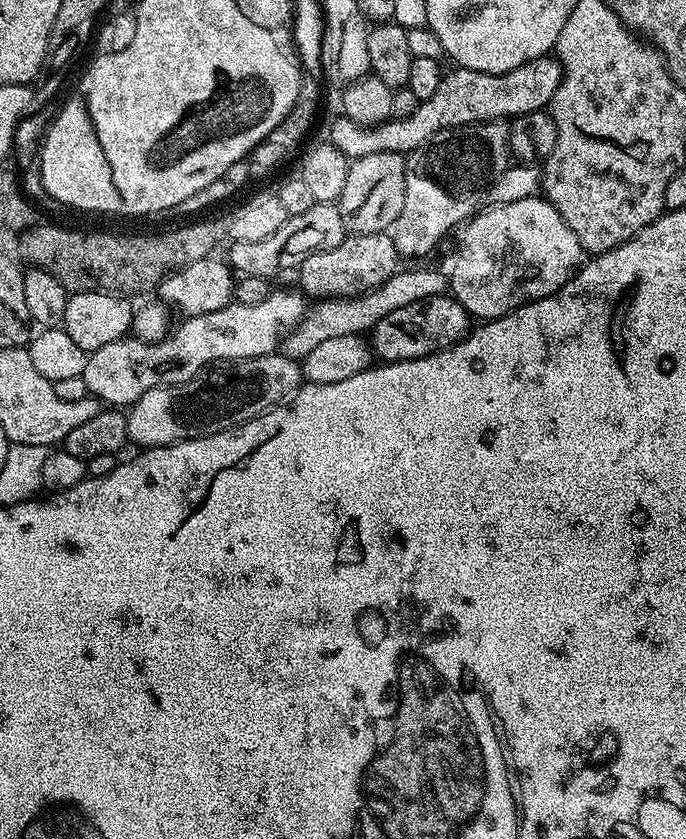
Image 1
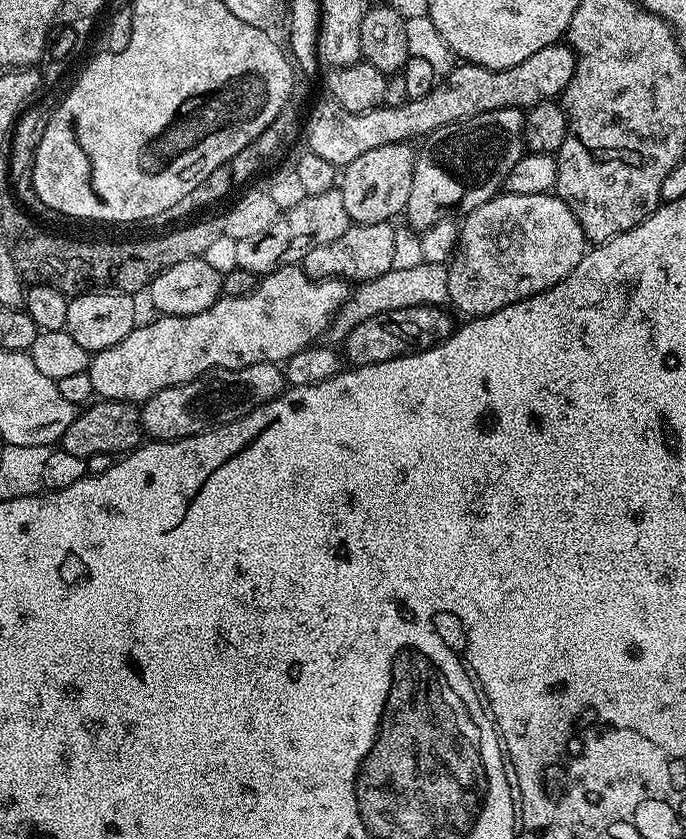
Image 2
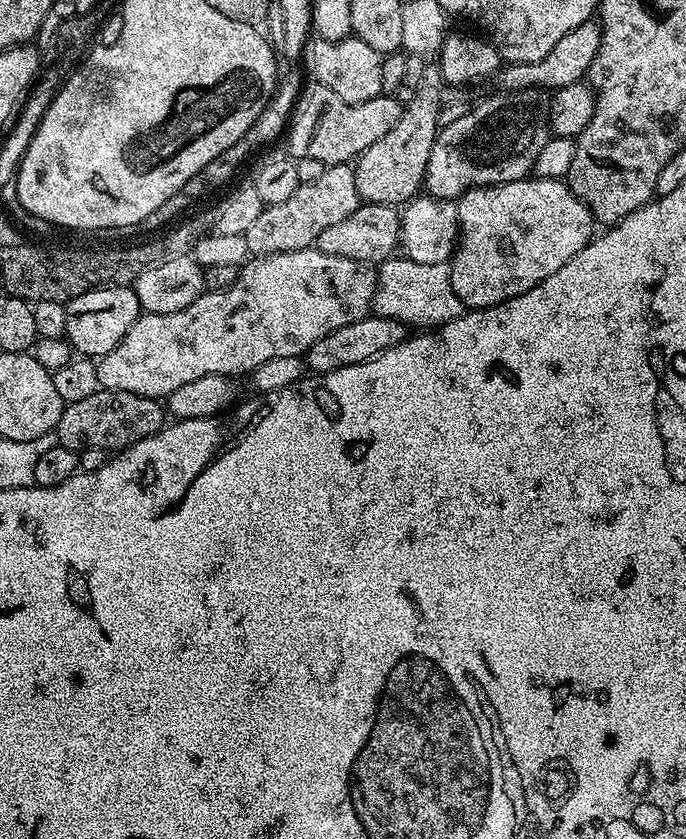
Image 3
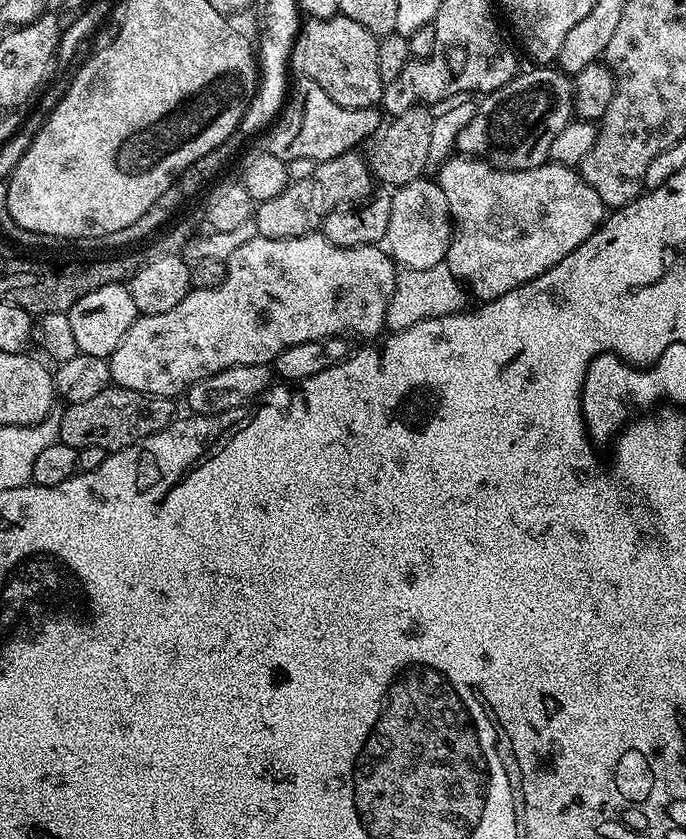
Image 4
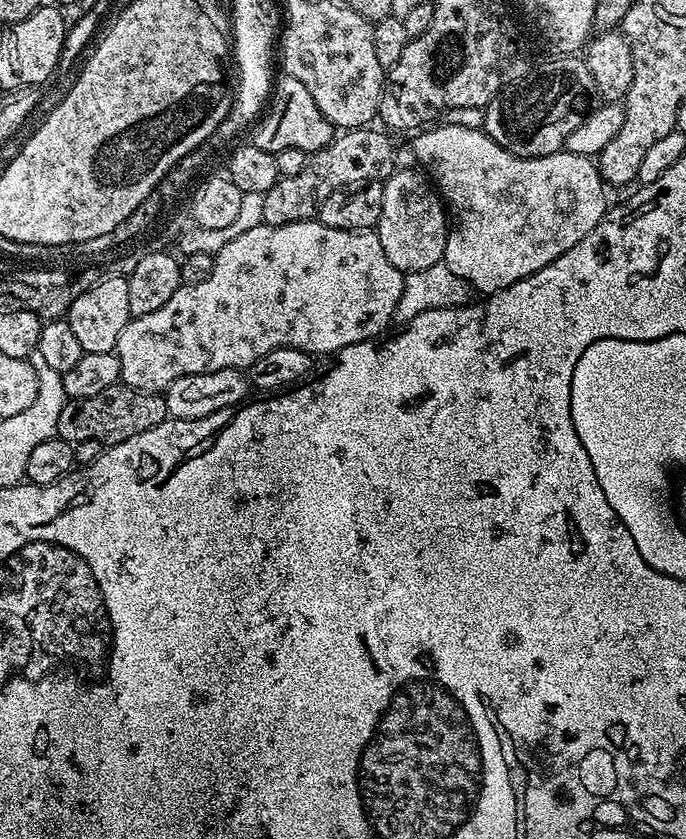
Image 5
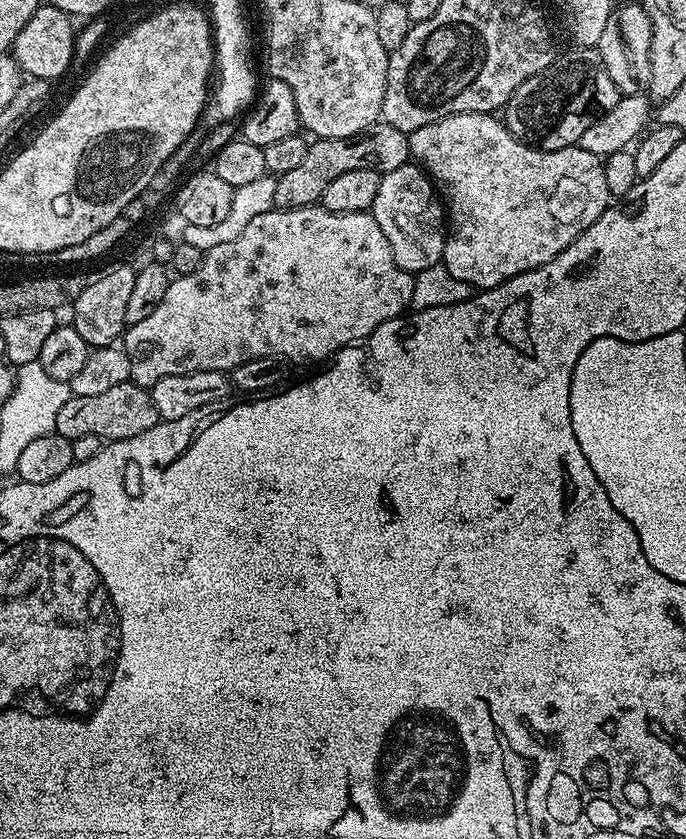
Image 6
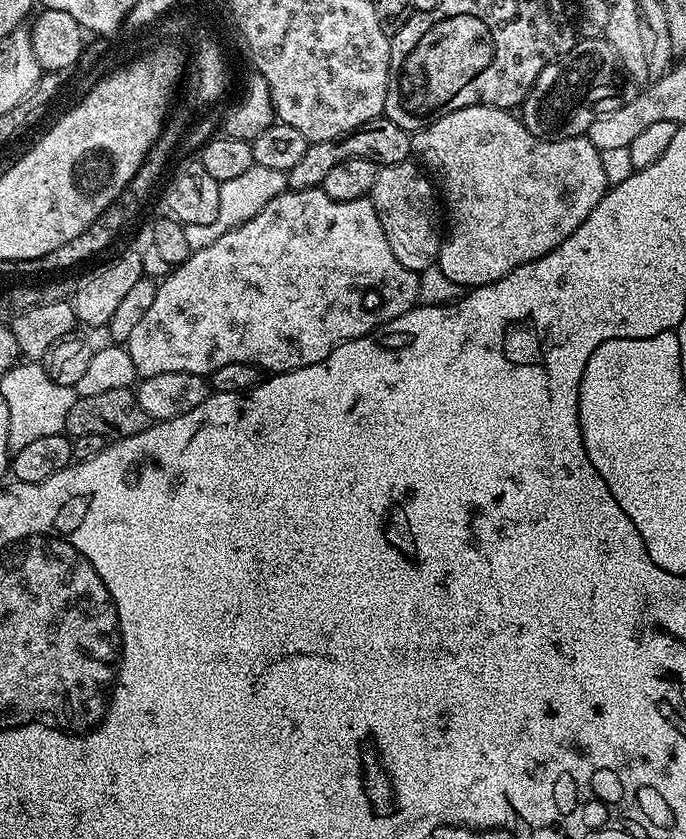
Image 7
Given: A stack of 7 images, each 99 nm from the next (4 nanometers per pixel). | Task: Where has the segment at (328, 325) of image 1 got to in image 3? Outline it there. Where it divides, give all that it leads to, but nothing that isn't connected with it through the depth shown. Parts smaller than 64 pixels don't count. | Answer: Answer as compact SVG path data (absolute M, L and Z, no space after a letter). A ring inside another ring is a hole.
M389 258L379 265L376 293L372 299L372 312L375 315L397 320L416 330L435 330L441 324L454 322L454 318L464 315L466 309L462 298L454 294L448 264L427 264L407 258L396 259Z

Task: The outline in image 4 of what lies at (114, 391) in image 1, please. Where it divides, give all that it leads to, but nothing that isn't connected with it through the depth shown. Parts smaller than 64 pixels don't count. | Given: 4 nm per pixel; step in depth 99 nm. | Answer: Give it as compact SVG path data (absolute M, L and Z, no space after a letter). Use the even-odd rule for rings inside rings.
M319 231L309 232L308 235L298 238L282 238L281 240L256 235L250 242L238 246L238 250L234 250L234 254L230 254L226 263L228 276L222 282L222 286L214 286L214 290L193 288L191 292L186 294L186 298L182 298L182 302L178 302L178 306L174 306L174 310L166 310L166 314L137 315L136 321L130 326L130 330L126 330L126 338L122 338L122 342L118 342L118 350L114 350L112 355L107 357L112 384L115 387L138 390L142 394L150 394L151 396L176 398L179 392L180 395L187 393L189 386L194 382L210 378L230 366L242 366L243 364L271 365L276 356L282 354L282 350L286 350L290 346L298 346L298 342L314 342L315 340L325 340L331 336L343 336L345 338L372 336L368 338L376 338L385 331L386 306L390 306L390 298L394 294L394 282L398 268L391 255L383 247L367 244L366 246L343 248L327 240Z

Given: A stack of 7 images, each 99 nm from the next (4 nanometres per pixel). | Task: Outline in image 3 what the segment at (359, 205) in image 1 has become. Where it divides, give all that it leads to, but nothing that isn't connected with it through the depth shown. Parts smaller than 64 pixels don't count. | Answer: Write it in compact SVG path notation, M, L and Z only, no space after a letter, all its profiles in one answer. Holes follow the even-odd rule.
M435 71L426 73L412 101L401 111L398 126L394 126L394 130L389 130L379 142L374 142L374 146L356 157L356 189L363 203L403 206L421 191L426 166L430 162L430 150L434 150L438 125L441 123L440 88L442 81L439 75Z

